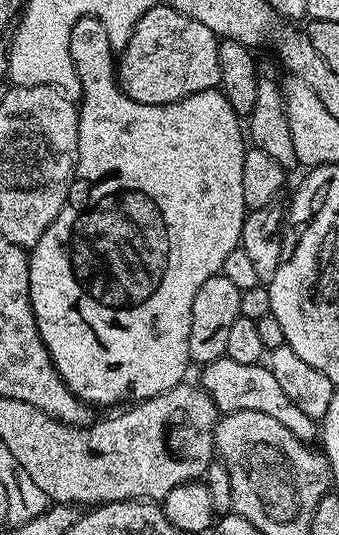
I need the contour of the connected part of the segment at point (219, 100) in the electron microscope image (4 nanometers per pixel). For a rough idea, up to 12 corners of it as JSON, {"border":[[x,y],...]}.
{"border":[[71,26],[79,158],[28,253],[90,406],[191,368],[241,242],[247,136],[217,88],[135,102]]}

